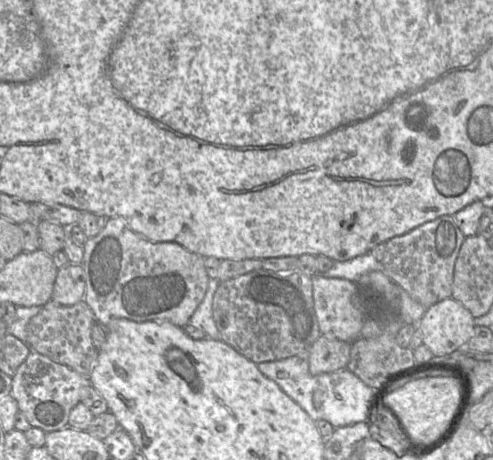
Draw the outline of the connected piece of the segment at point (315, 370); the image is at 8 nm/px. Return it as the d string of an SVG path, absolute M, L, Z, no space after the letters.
M320 335L309 348L309 371L312 375L346 368L350 360L351 343Z

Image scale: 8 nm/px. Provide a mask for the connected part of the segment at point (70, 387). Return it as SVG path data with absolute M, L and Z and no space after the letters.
M31 351L12 377L11 395L29 424L47 433L69 427L70 412L81 401L81 391L87 384L91 384L90 379L75 370Z

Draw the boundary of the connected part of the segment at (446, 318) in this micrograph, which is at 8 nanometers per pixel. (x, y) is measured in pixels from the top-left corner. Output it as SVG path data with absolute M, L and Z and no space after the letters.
M446 298L428 307L416 324L434 356L444 356L467 346L473 335L474 317L459 301Z

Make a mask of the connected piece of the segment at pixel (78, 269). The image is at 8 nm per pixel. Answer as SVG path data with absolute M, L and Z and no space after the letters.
M69 263L58 270L51 300L71 306L82 301L85 293L85 272L80 264Z

